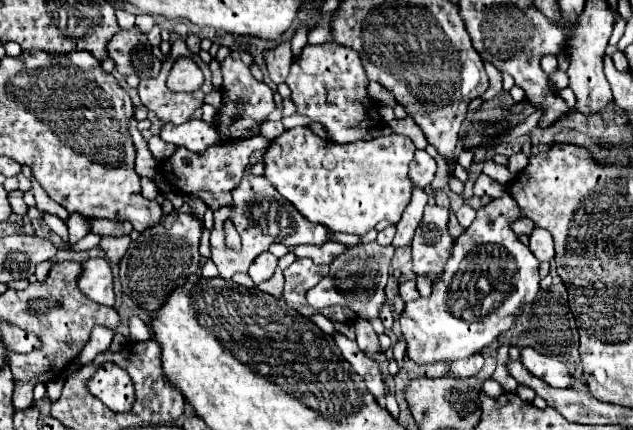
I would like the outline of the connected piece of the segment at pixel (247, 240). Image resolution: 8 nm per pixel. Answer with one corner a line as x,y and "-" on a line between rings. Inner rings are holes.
246,172
242,182
234,188
232,196
234,196
234,208
220,208
214,212
216,226
214,226
212,236
210,236
212,262
216,264
216,268
224,280
230,280
236,272
248,272
254,258
260,256
262,252
266,252
268,246
274,242
284,244
288,248
296,248
300,244
322,246
322,244
330,242
332,232
326,226
314,224
314,222
306,220
300,212
296,212
296,208
286,198
278,196
276,188
270,186
270,182
264,176
254,176
254,174
-
226,218
230,218
234,222
234,226
242,238
240,250
232,250
226,246
226,234
224,234
224,220

